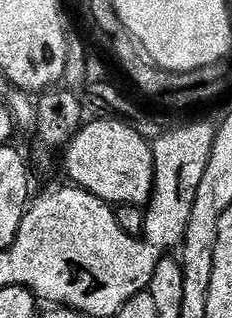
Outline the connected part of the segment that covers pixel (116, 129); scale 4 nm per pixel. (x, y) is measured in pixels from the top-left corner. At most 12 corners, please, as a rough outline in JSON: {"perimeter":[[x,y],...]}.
{"perimeter":[[119,117],[95,119],[62,152],[74,186],[146,205],[152,144]]}

